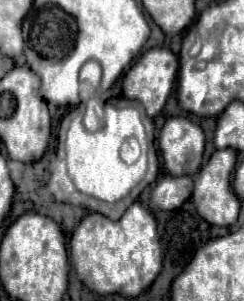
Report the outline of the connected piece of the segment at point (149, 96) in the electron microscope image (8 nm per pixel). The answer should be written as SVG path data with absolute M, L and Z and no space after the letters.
M164 47L148 49L124 75L124 97L144 105L148 117L156 117L174 87L178 73L178 57Z

